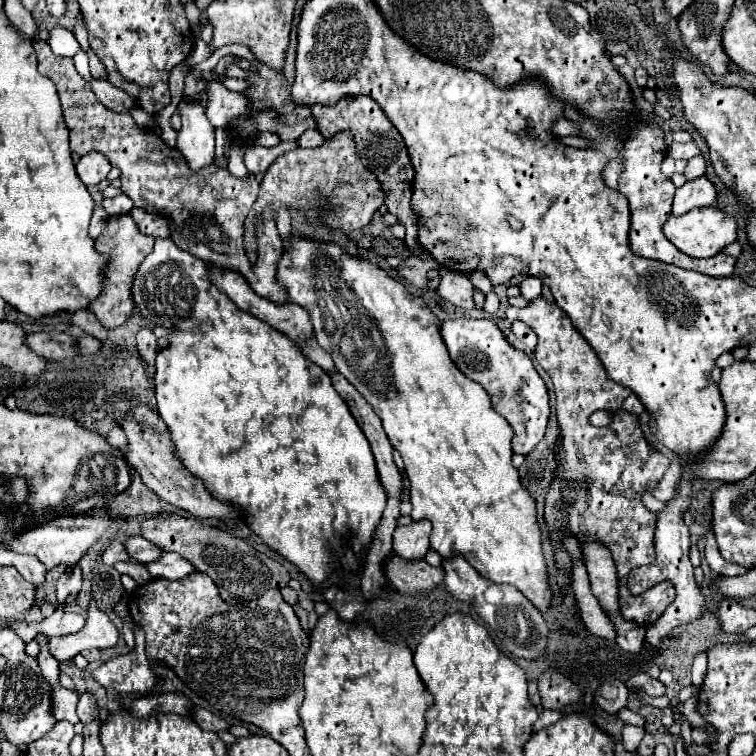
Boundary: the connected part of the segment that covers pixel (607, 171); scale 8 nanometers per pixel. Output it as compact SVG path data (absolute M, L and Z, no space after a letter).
M611 159L603 169L603 181L605 181L605 185L609 185L609 189L617 189L619 173L621 173L621 161L619 159Z

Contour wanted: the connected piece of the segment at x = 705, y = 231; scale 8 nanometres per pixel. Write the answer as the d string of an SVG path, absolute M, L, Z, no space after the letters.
M717 207L691 209L679 217L671 215L663 225L663 233L677 249L681 249L689 257L713 257L721 253L729 243L737 241L737 221Z

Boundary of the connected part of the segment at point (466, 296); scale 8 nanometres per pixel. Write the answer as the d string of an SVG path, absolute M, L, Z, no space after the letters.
M439 269L441 273L441 283L437 287L437 293L453 303L455 307L461 309L473 309L473 285L463 277L461 273L449 271L449 269Z

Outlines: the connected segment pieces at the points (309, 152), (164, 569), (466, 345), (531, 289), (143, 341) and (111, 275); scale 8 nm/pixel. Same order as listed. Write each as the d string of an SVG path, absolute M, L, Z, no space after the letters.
M349 131L337 133L333 139L325 141L315 149L301 149L301 147L291 149L281 157L277 157L261 179L259 199L245 227L245 247L249 251L249 259L255 257L255 247L257 247L255 225L259 221L261 209L267 205L297 207L305 203L313 191L321 191L321 201L333 207L333 213L327 213L327 223L335 229L343 229L345 233L353 233L365 227L371 221L373 213L385 201L385 189L381 187L381 181L377 179L377 175L373 175L373 171L369 171L361 163L355 139L353 135L349 135Z
M165 553L157 563L145 565L147 571L153 577L167 577L167 579L181 579L185 575L191 575L195 571L195 567L191 567L193 563L189 563L187 559L179 557L177 553Z
M453 319L441 325L443 341L453 363L473 381L481 383L493 403L493 409L513 427L513 453L527 455L545 435L549 419L549 395L543 379L533 367L531 359L513 349L503 337L501 329L489 319Z
M523 277L521 279L521 283L519 283L519 289L521 289L521 297L523 299L535 299L535 297L539 297L541 295L541 287L543 287L543 283L541 283L541 279L537 279L537 277Z
M141 329L137 333L137 351L145 363L145 367L155 365L155 355L157 355L157 337L153 335L151 329Z
M129 213L109 217L107 223L105 223L105 229L95 239L95 249L101 255L107 255L109 263L107 263L107 269L105 269L103 289L101 289L99 297L95 297L89 303L89 309L97 315L97 319L103 323L103 327L111 329L111 327L123 325L127 321L127 317L131 315L131 311L135 309L133 299L129 295L129 287L131 287L131 281L133 281L133 275L135 275L137 267L141 265L141 259L145 259L145 255L149 255L149 251L153 249L153 241L155 241L153 237L143 235L137 229L137 223Z

